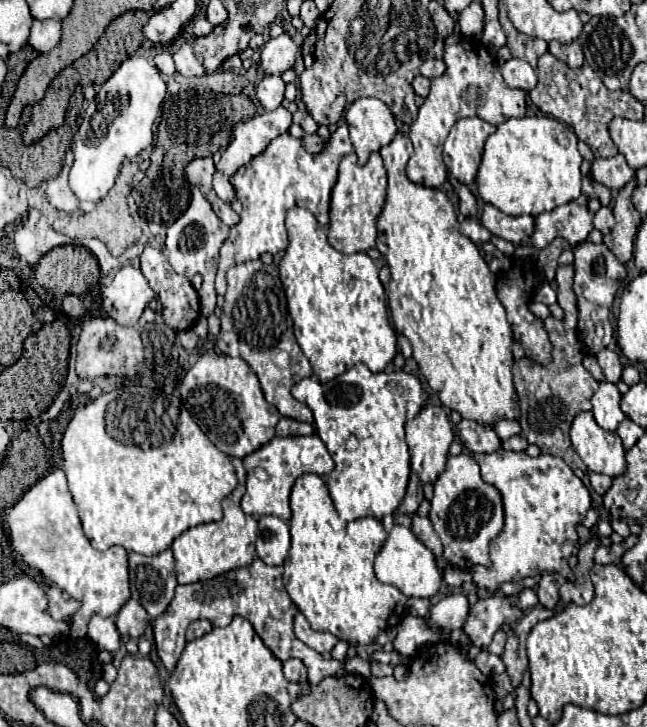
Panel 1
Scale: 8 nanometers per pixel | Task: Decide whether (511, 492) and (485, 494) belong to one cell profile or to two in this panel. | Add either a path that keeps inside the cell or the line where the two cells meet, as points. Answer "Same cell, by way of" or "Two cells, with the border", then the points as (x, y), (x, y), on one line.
Two cells, with the border (489, 549), (492, 539), (498, 537), (504, 528), (504, 506), (500, 491), (494, 485), (486, 483), (482, 479), (480, 466), (474, 459), (473, 454)

